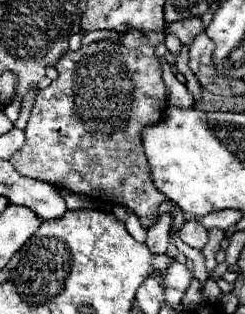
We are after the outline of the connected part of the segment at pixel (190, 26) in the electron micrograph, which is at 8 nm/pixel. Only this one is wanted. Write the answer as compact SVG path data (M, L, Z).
M195 16L195 18L185 18L185 20L179 20L179 22L167 24L167 30L173 30L173 34L175 34L185 46L189 46L191 40L193 40L193 36L203 30L203 20L201 20L199 16Z

